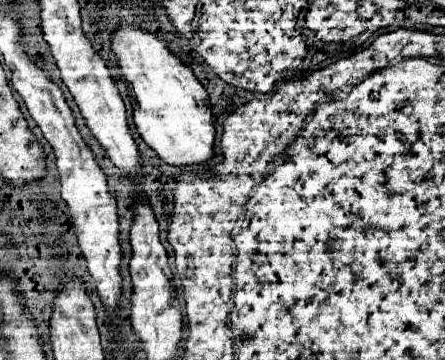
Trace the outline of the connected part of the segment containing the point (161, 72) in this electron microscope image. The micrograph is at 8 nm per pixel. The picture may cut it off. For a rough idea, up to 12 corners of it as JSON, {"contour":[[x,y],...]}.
{"contour":[[138,27],[112,49],[144,143],[172,167],[210,161],[206,89]]}

